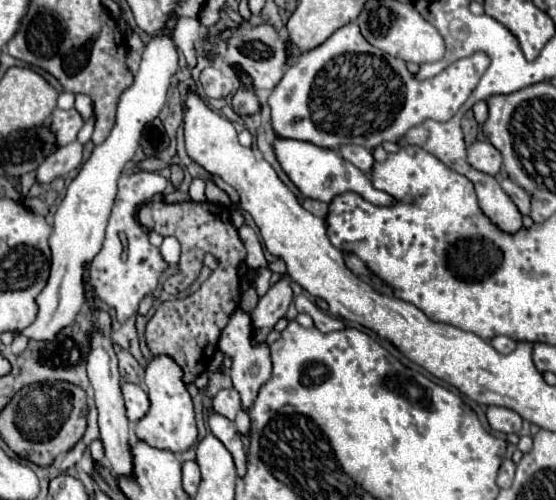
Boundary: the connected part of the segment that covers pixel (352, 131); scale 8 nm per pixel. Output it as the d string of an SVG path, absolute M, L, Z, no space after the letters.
M347 24L331 34L323 44L313 50L307 50L299 60L285 70L285 76L271 92L267 106L271 108L271 126L277 136L309 140L321 148L339 148L341 144L361 144L367 150L373 150L385 140L397 142L409 128L421 124L427 118L449 120L471 96L473 88L479 84L479 78L489 66L489 56L475 52L473 56L461 58L445 68L441 74L429 80L415 80L407 70L401 58L389 56L373 48L359 32L357 24Z

